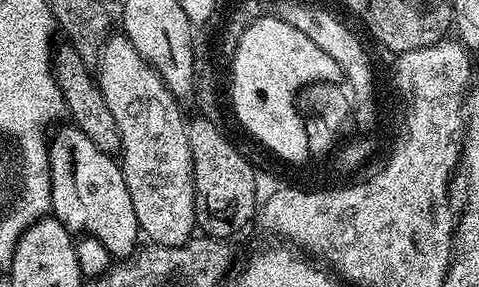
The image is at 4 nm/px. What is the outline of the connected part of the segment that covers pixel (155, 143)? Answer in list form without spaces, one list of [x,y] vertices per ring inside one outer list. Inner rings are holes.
[[[113,34],[107,39],[102,51],[99,61],[97,63],[97,79],[99,82],[99,89],[102,96],[105,98],[107,107],[113,113],[114,121],[117,122],[119,132],[120,147],[121,147],[121,167],[123,170],[123,177],[125,178],[125,186],[129,190],[129,198],[133,198],[133,214],[137,214],[137,222],[139,223],[140,233],[145,234],[146,239],[153,244],[160,244],[161,246],[181,246],[184,242],[191,239],[193,233],[196,231],[197,225],[195,222],[195,183],[193,182],[193,154],[189,150],[189,140],[187,132],[187,120],[183,118],[180,110],[180,101],[172,94],[164,84],[164,80],[147,60],[141,58],[141,54],[137,52],[137,48],[133,46],[130,39],[123,34]]]

